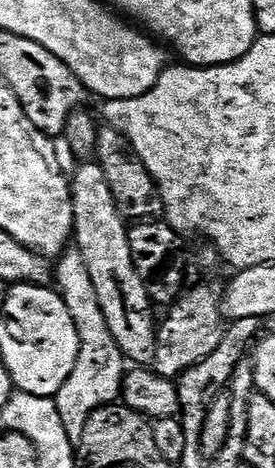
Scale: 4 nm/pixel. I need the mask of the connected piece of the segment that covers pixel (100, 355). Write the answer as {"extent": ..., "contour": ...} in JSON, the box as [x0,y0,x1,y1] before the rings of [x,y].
{"extent":[54,247,126,445],"contour":[[[76,247],[67,248],[58,259],[54,275],[57,290],[62,302],[68,307],[68,313],[72,316],[80,339],[80,354],[72,369],[72,375],[65,380],[64,386],[55,397],[64,429],[68,432],[70,441],[77,445],[83,438],[84,427],[91,415],[103,406],[113,404],[121,396],[126,360],[119,345],[112,338],[112,333],[108,331],[108,323],[105,322],[104,313],[100,310],[96,287],[93,286],[88,267],[83,264],[83,256]]]}

